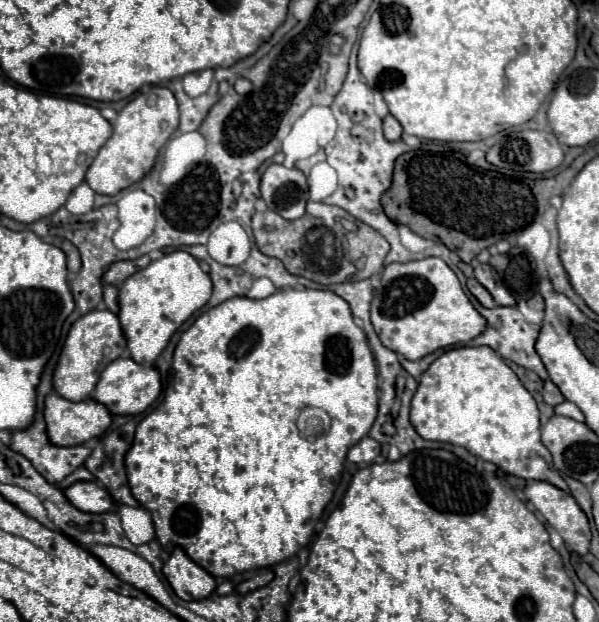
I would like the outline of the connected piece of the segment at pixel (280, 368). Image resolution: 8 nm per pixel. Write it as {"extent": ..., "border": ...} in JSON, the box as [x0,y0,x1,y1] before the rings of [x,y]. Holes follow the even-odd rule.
{"extent":[125,290,377,578],"border":[[[277,290],[275,294],[263,300],[251,298],[231,298],[223,304],[203,312],[193,326],[183,332],[171,362],[171,380],[165,388],[161,404],[149,412],[137,426],[135,442],[125,456],[129,486],[133,498],[151,512],[155,524],[155,536],[161,544],[165,554],[171,554],[175,548],[181,548],[195,564],[209,570],[213,576],[227,578],[237,572],[247,572],[253,568],[265,568],[267,564],[279,564],[299,552],[311,534],[313,522],[320,518],[324,508],[331,500],[333,492],[343,472],[343,462],[347,456],[349,446],[359,442],[363,436],[369,434],[369,428],[377,416],[377,368],[371,356],[371,350],[365,342],[365,332],[355,324],[349,304],[341,300],[337,294],[329,290]],[[305,406],[317,406],[331,416],[331,428],[327,434],[319,434],[313,442],[299,436],[295,420]]]}

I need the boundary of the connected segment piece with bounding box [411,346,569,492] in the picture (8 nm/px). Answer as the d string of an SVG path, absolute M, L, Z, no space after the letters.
M489 346L451 348L435 358L421 374L411 400L411 424L425 440L463 446L477 458L497 464L507 474L543 480L569 492L565 480L547 460L549 450L541 444L535 398Z

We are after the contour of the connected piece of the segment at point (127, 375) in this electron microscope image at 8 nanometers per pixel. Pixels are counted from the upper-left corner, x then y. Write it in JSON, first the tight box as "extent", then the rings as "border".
{"extent":[93,358,161,416],"border":[[[117,358],[113,364],[109,364],[101,376],[99,382],[93,390],[93,398],[95,402],[103,404],[111,414],[119,416],[119,414],[141,414],[145,412],[161,394],[161,378],[159,372],[153,366],[143,366],[137,364],[131,358]]]}

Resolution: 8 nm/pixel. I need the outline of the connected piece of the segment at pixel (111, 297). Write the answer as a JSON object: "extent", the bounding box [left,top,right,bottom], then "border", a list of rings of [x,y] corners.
{"extent":[103,284,119,312],"border":[[[107,284],[107,286],[103,288],[103,302],[105,302],[105,306],[107,306],[111,312],[117,312],[117,310],[119,310],[119,306],[117,306],[117,288],[115,288],[115,286]]]}

